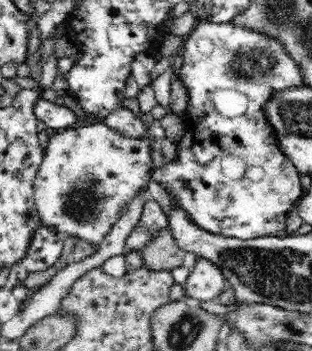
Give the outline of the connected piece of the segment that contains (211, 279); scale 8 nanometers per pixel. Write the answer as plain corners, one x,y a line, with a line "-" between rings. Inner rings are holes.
197,257
196,265
190,270
190,276
184,284
185,294
206,302
217,300
218,295
225,291
226,278
214,263

